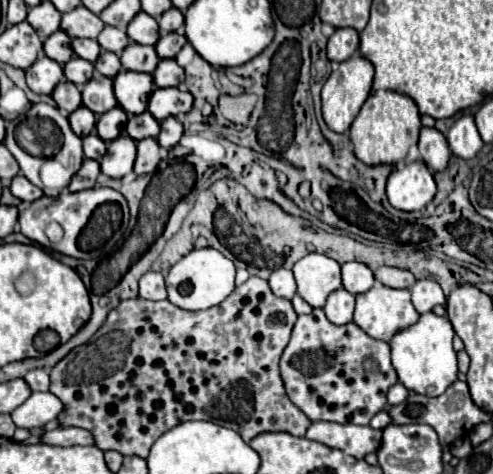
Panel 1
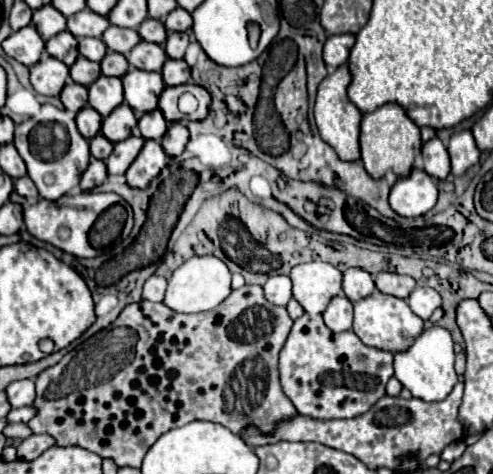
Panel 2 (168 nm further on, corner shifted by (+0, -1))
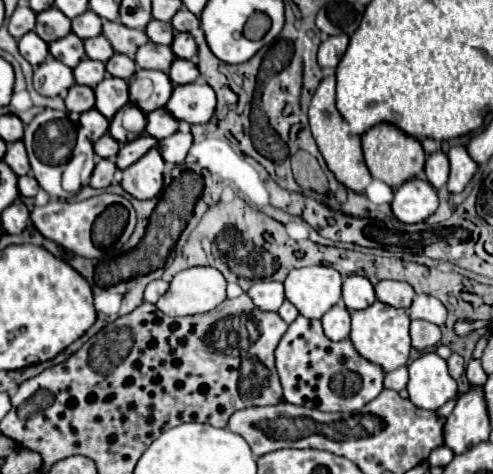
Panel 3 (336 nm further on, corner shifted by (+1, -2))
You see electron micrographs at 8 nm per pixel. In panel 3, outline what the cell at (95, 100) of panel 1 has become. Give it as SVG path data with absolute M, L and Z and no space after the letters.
M105 76L99 86L95 88L95 96L97 96L97 104L95 108L107 118L111 120L115 116L115 112L125 106L129 102L129 86L125 80L115 78L115 76Z

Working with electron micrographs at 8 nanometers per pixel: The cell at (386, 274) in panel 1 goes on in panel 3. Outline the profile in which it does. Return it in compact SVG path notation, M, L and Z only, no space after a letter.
M381 280L375 286L375 294L379 302L401 310L407 310L415 296L413 288L407 282L397 282L397 280Z

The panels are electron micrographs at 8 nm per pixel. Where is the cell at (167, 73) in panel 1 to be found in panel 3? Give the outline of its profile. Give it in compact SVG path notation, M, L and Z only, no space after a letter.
M175 58L171 70L169 70L169 78L173 84L191 84L199 78L199 70L191 60L183 60L183 58Z

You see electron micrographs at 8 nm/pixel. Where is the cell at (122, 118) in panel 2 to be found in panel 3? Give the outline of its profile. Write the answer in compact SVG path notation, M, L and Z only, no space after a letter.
M119 110L115 114L115 118L111 120L111 126L109 126L109 134L117 140L117 142L127 142L127 130L123 128L123 110Z

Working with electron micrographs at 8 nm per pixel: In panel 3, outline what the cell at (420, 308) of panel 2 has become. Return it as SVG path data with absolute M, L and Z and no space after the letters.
M421 294L421 296L415 296L415 300L409 308L409 316L421 318L421 320L427 320L427 322L441 326L447 320L447 310L441 304L441 300L433 298L429 294Z

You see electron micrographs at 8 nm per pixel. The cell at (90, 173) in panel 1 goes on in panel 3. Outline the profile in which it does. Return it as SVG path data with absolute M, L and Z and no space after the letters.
M99 158L97 166L93 170L93 176L91 176L91 186L93 188L107 188L113 182L115 170L117 170L117 166L111 160Z

